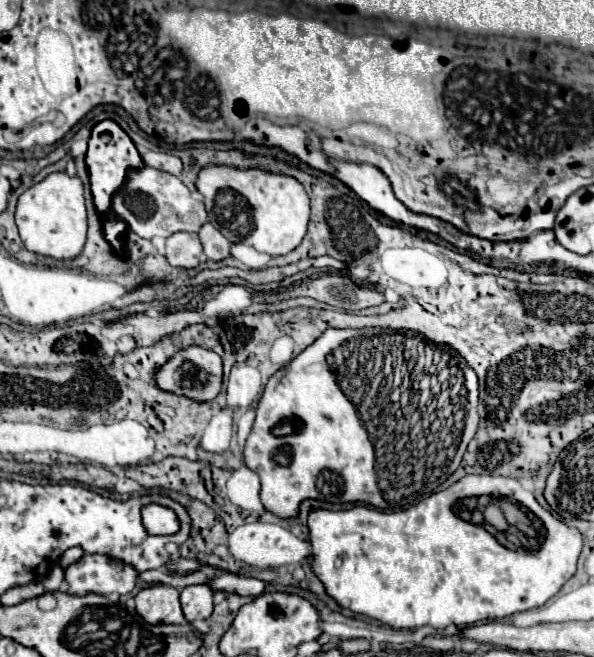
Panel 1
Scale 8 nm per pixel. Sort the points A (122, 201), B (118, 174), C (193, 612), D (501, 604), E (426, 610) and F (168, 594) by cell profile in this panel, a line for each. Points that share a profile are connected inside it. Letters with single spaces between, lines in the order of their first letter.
A
B
C
D E
F

